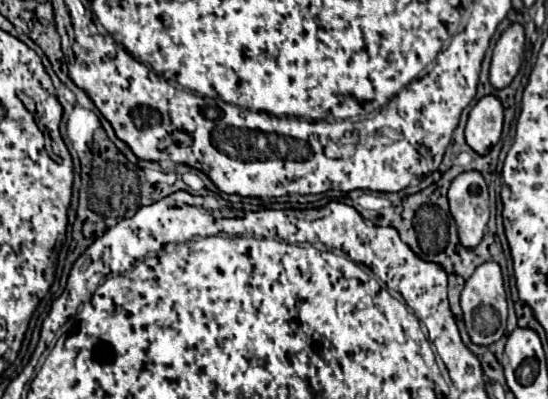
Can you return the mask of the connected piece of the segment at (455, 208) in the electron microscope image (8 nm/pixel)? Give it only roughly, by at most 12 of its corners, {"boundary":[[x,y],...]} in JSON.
{"boundary":[[479,171],[449,187],[451,215],[465,247],[483,239],[489,191]]}

